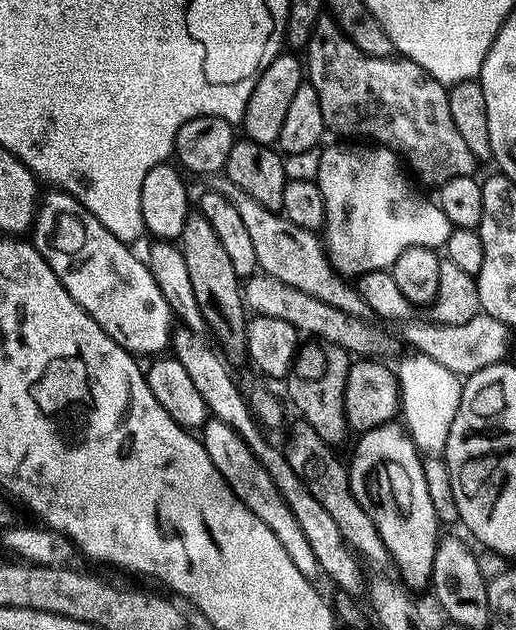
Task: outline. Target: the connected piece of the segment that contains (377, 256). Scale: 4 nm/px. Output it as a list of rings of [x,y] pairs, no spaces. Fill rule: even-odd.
[[[376,144],[326,145],[321,151],[318,172],[315,175],[317,187],[323,192],[325,201],[325,229],[323,245],[333,269],[342,276],[360,276],[373,270],[389,270],[407,248],[422,246],[428,250],[444,247],[447,236],[455,229],[443,216],[441,207],[432,197],[424,198],[409,183],[410,175],[402,159],[394,150]]]

